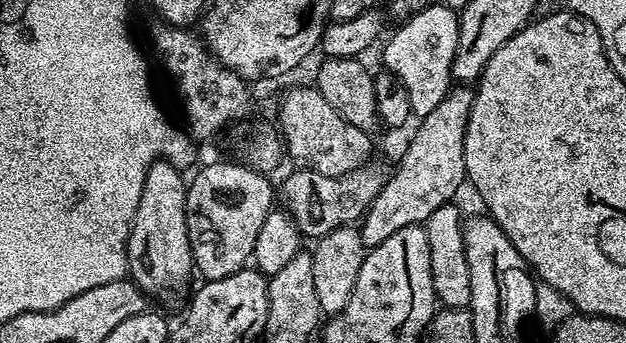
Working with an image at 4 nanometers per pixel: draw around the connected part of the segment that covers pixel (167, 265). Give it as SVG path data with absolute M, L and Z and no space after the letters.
M157 160L144 178L140 206L136 206L130 227L126 243L128 276L150 298L180 291L196 272L186 221L188 180L182 176L185 176L183 169L172 166L167 160Z

